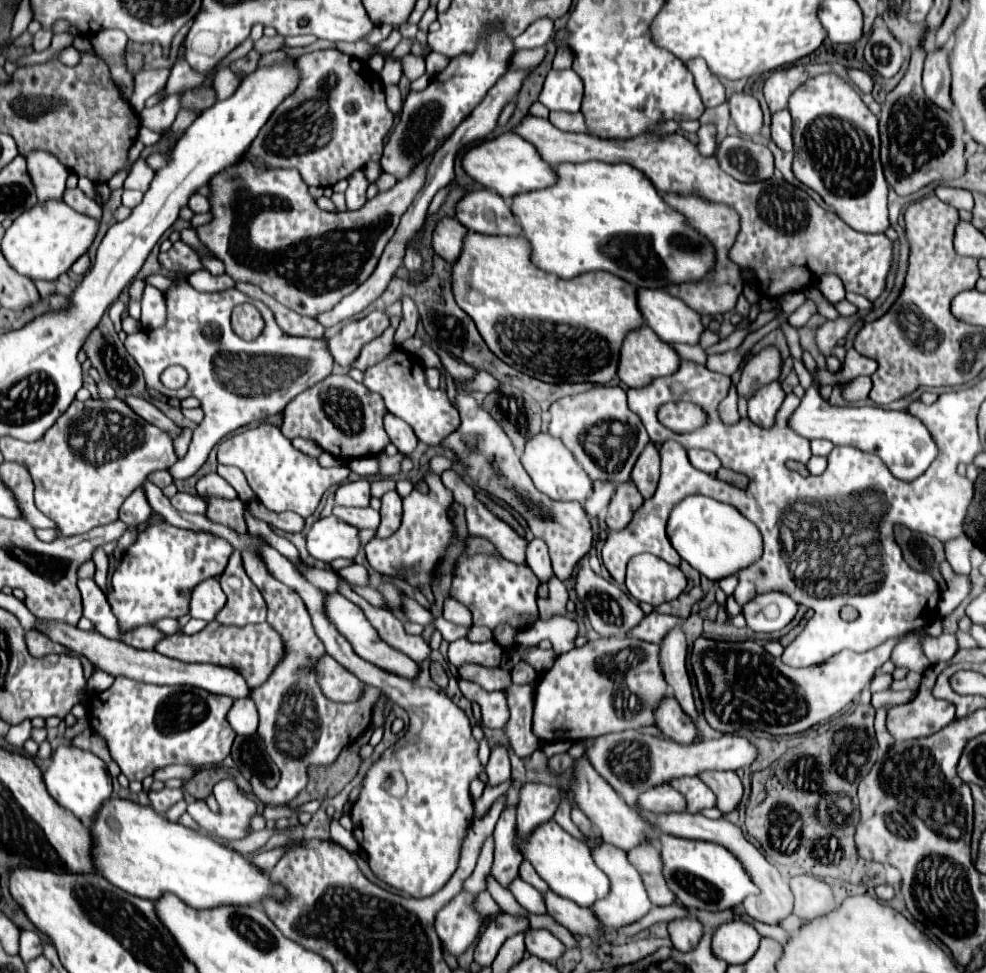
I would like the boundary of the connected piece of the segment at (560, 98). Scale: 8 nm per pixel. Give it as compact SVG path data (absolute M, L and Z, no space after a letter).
M550 70L540 94L540 102L548 110L578 112L582 104L584 86L574 70Z

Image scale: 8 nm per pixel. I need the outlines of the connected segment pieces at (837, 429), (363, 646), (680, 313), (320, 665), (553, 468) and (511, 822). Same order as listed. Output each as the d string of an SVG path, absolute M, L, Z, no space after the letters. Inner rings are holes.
M816 380L806 390L798 410L792 414L790 426L808 440L826 438L836 446L846 444L860 448L862 452L876 454L898 480L906 482L918 478L938 456L938 446L930 430L926 430L926 424L922 424L922 420L914 418L910 412L884 410L876 406L832 406L820 396L820 384Z
M336 592L336 594L326 594L324 612L326 612L328 620L338 628L338 632L344 634L344 636L350 640L354 652L356 652L358 656L362 656L366 662L370 662L370 664L374 664L374 666L378 666L378 668L390 672L390 674L396 674L396 676L400 676L400 678L408 678L408 680L418 678L418 674L420 674L418 664L416 664L414 660L410 660L406 654L402 654L400 650L394 650L392 646L388 646L386 642L382 642L382 638L378 638L378 632L370 626L370 622L368 622L366 616L362 614L362 608L358 608L356 604L352 604L352 602L346 600L342 594Z
M640 290L638 306L646 324L668 344L700 344L704 324L696 310L664 290Z
M324 654L316 662L316 674L318 674L318 686L320 690L336 702L356 702L356 698L362 698L364 682L354 678L344 666L338 666L334 658Z
M538 434L528 440L522 466L532 478L534 486L550 496L552 500L576 500L576 502L586 502L586 498L592 494L592 480L588 474L582 470L582 466L574 460L574 456L562 446L558 438L552 438L550 434Z
M510 806L500 814L500 820L494 828L494 866L492 876L502 884L508 886L512 878L518 874L518 866L522 864L522 854L516 848L516 808Z

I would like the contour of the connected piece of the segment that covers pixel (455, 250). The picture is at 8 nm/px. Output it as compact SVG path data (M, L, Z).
M442 218L434 230L434 250L450 264L454 264L462 252L462 242L468 230L458 220Z

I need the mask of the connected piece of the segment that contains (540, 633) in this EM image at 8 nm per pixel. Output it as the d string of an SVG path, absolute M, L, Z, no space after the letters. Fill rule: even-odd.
M554 616L546 622L538 620L532 628L520 632L516 636L516 644L524 644L524 646L536 646L540 640L550 640L554 646L556 654L568 652L574 648L574 638L578 632L578 624L570 618L562 618L562 616Z

